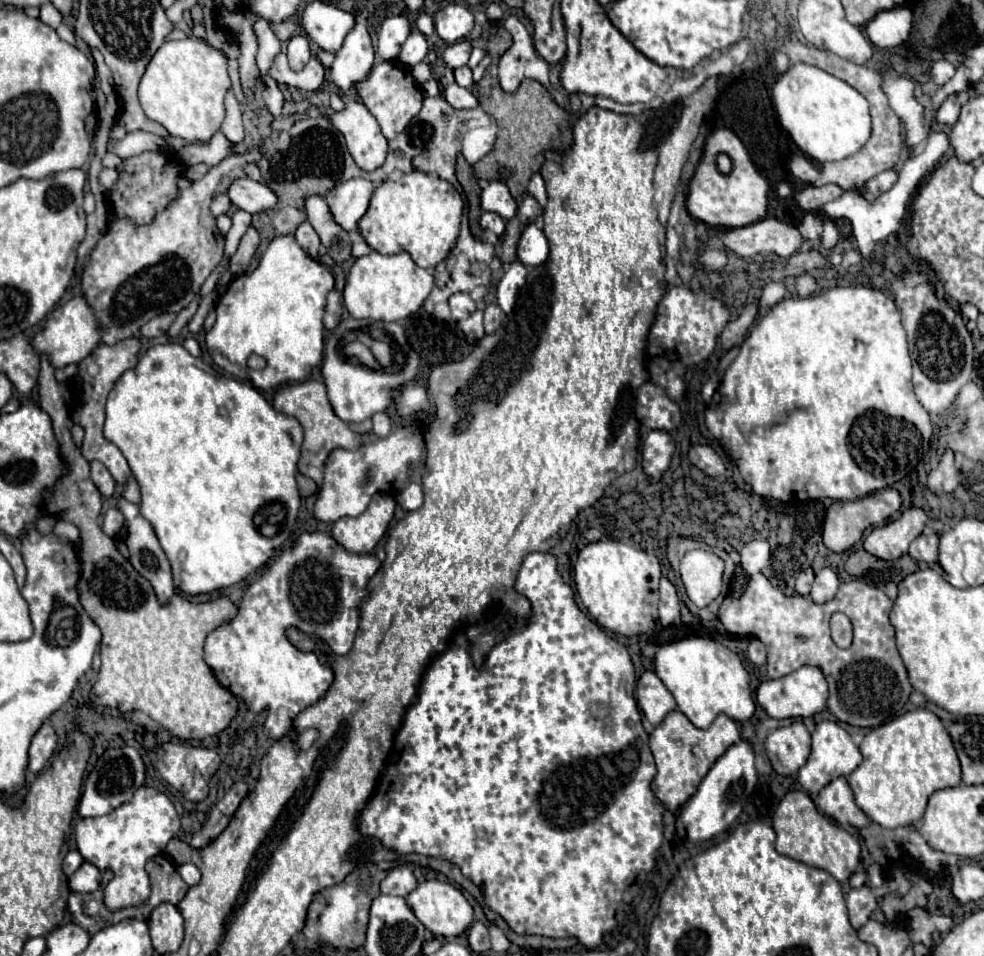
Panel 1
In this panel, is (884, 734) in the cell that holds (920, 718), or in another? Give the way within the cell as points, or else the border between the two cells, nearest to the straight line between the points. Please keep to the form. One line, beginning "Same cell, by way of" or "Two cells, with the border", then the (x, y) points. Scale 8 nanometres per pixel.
Same cell, by way of (909, 720)

